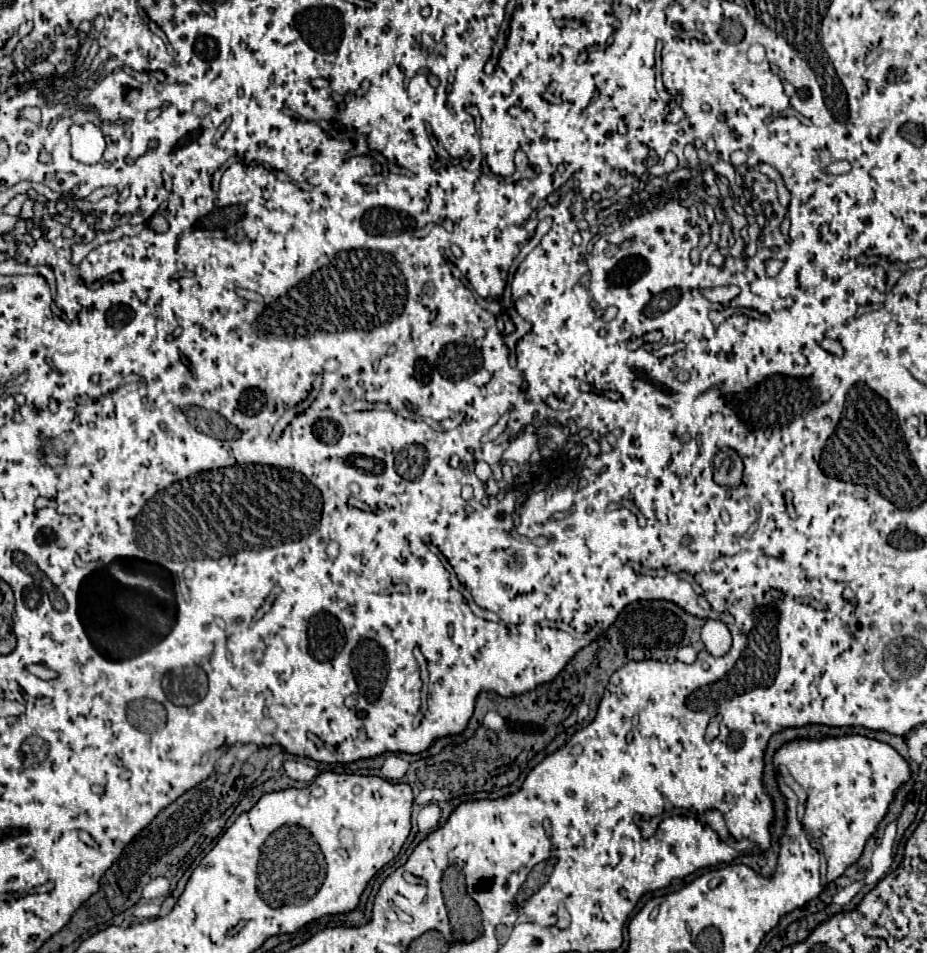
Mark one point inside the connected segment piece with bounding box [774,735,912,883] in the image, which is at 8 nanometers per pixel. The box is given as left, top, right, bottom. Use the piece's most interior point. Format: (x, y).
(870, 772)

